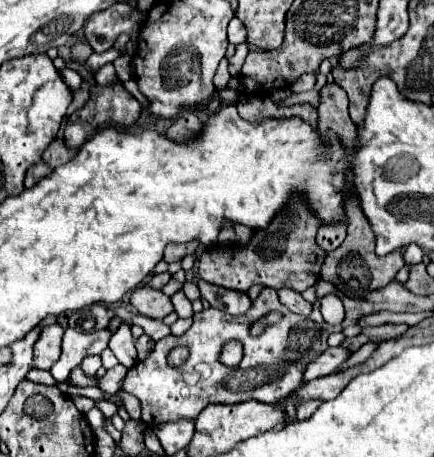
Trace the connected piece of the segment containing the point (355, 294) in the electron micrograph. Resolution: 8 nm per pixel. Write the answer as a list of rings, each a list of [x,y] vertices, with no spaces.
[[[347,197],[345,211],[349,217],[347,237],[345,237],[341,247],[327,253],[325,263],[321,267],[321,279],[331,281],[343,295],[347,295],[351,299],[367,299],[367,295],[371,291],[381,289],[387,283],[391,283],[393,277],[397,275],[397,271],[405,265],[405,261],[403,261],[403,253],[389,253],[385,257],[375,255],[373,231],[369,229],[369,221],[365,221],[365,215],[361,213],[361,209],[357,209],[355,197]]]

